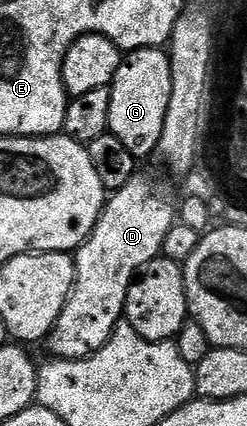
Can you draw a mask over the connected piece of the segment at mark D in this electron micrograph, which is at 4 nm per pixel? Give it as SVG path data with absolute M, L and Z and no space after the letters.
M136 176L124 184L124 188L113 191L107 197L106 206L98 218L96 228L90 237L78 247L74 254L74 287L70 298L64 304L56 324L50 330L48 345L54 358L91 358L114 334L114 329L123 321L128 288L139 270L162 253L164 236L176 224L176 206L158 191L158 186L150 178Z

